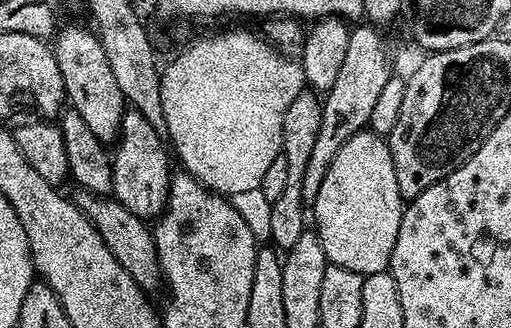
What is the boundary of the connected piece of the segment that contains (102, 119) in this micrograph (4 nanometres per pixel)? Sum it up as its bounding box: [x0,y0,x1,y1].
[52,25,126,143]

